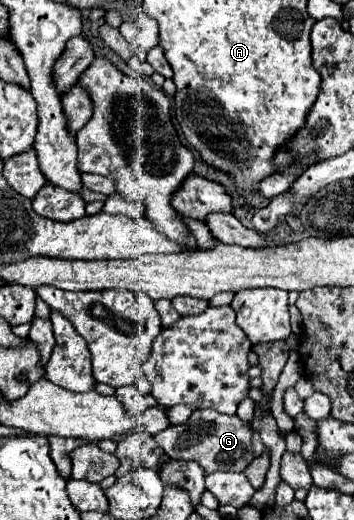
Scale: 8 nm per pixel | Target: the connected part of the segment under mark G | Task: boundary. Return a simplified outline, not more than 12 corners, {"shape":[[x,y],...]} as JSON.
{"shape":[[196,410],[154,434],[170,458],[206,474],[254,460],[252,426],[236,414]]}

